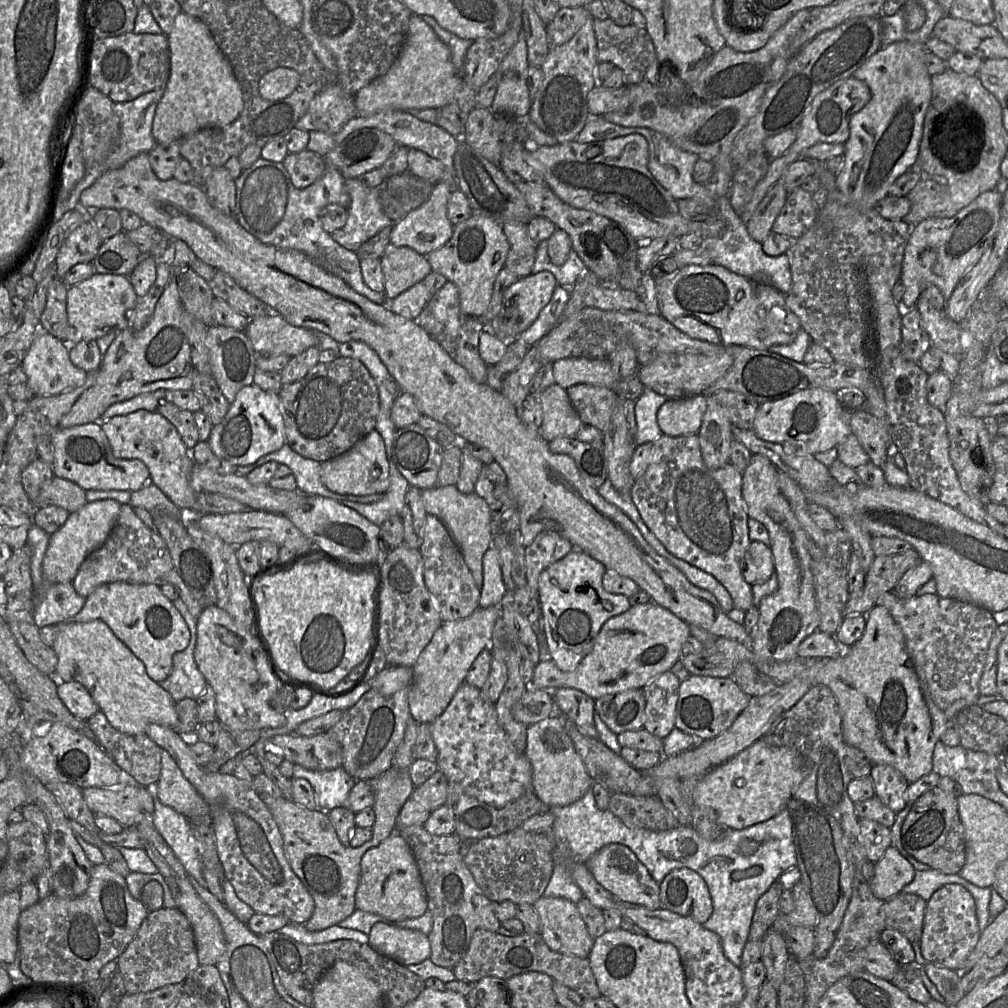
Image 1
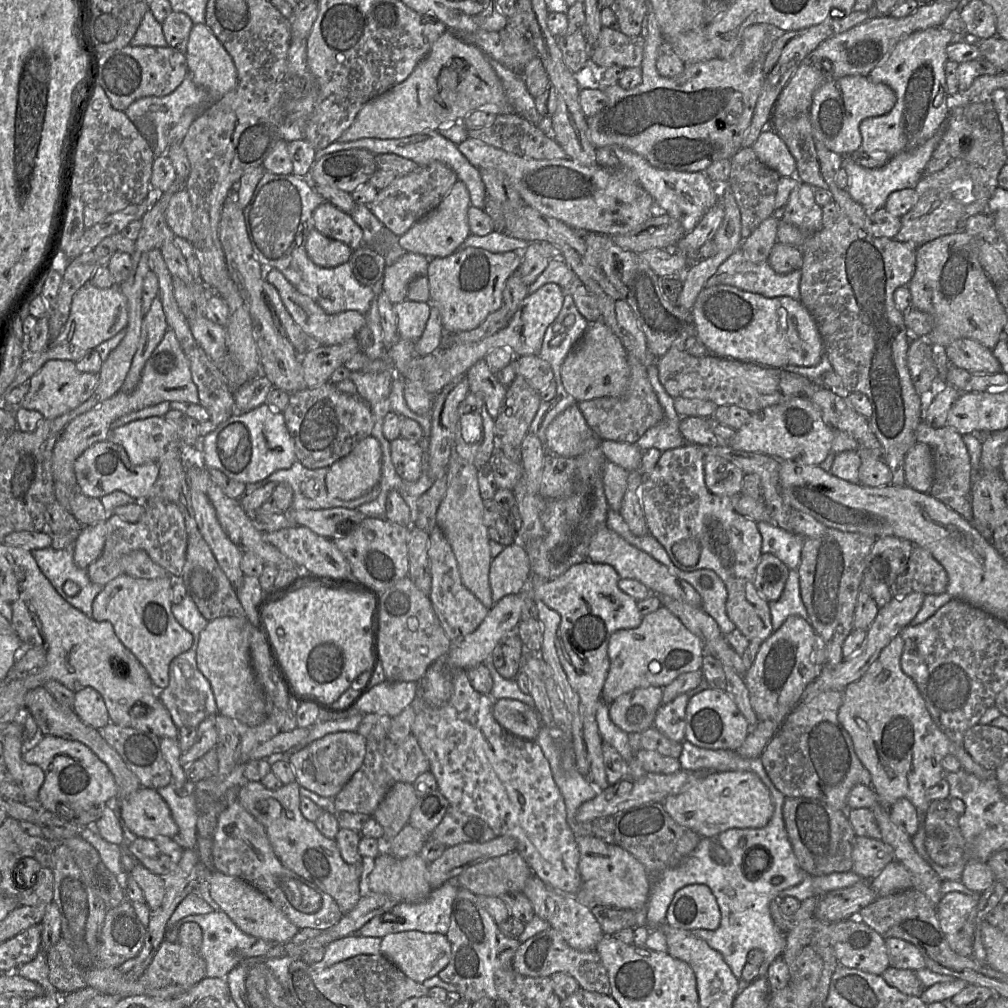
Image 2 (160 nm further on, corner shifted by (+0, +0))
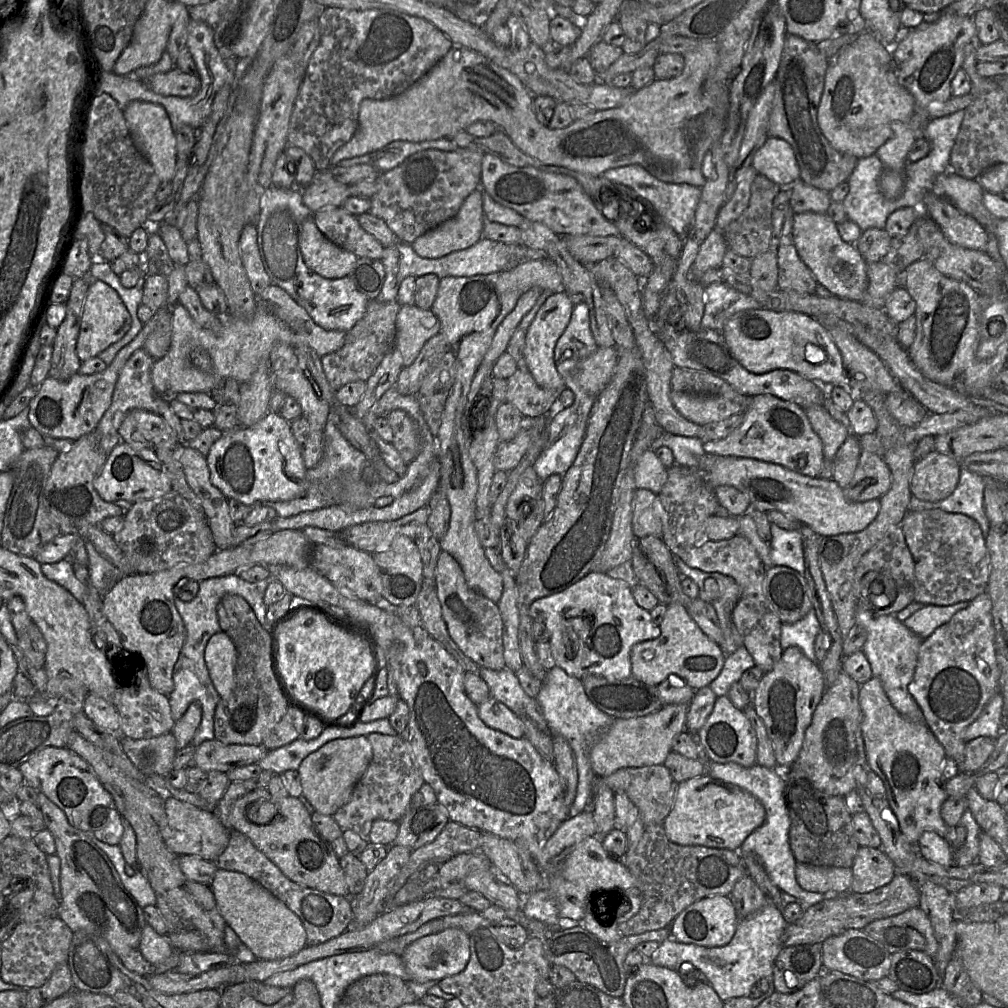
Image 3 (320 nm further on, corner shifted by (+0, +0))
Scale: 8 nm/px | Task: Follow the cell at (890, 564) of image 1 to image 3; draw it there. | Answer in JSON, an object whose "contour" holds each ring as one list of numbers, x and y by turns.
{"contour":[[930,509,907,512,900,526,915,563,914,602,949,606,970,602,985,593,990,558,975,520,962,514]]}

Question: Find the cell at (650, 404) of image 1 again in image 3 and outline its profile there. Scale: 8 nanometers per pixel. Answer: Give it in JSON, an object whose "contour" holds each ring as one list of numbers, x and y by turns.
{"contour":[[662,433,651,445,651,450,669,448,674,455,675,463,691,469,698,469,700,458,706,453,699,438,684,437]]}

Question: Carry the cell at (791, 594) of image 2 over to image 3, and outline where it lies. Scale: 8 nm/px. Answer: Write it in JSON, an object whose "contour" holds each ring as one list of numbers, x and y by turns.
{"contour":[[813,608,802,619,795,623,782,623,781,647,798,647,807,658,816,663,814,642,821,626]]}

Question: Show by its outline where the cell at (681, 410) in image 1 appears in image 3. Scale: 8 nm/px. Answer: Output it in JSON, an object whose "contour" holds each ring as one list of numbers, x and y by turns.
{"contour":[[772,395,751,398,744,421,728,437,703,442,706,453,721,457,749,458,781,465,809,477,819,477,823,463,823,443,813,430,805,409]]}

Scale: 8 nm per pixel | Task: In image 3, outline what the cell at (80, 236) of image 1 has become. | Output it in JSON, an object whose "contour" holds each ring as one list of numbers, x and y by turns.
{"contour":[[89,274,73,281,66,305,66,316,56,329,49,376,66,381,79,372,82,362,76,353,84,299,92,278]]}

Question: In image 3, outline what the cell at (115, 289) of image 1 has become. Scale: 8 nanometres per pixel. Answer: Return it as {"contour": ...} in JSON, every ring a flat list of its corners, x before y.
{"contour":[[92,279,88,287,76,344,76,353,81,362,97,357,110,345,119,341,130,328,131,317,118,293,101,280]]}

